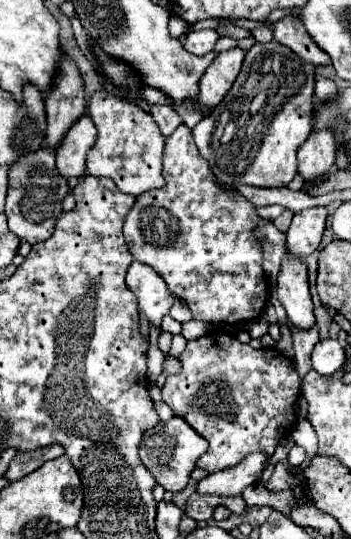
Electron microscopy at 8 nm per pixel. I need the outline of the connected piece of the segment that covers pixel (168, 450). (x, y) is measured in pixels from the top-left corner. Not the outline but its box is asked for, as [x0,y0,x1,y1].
[140,417,208,493]

